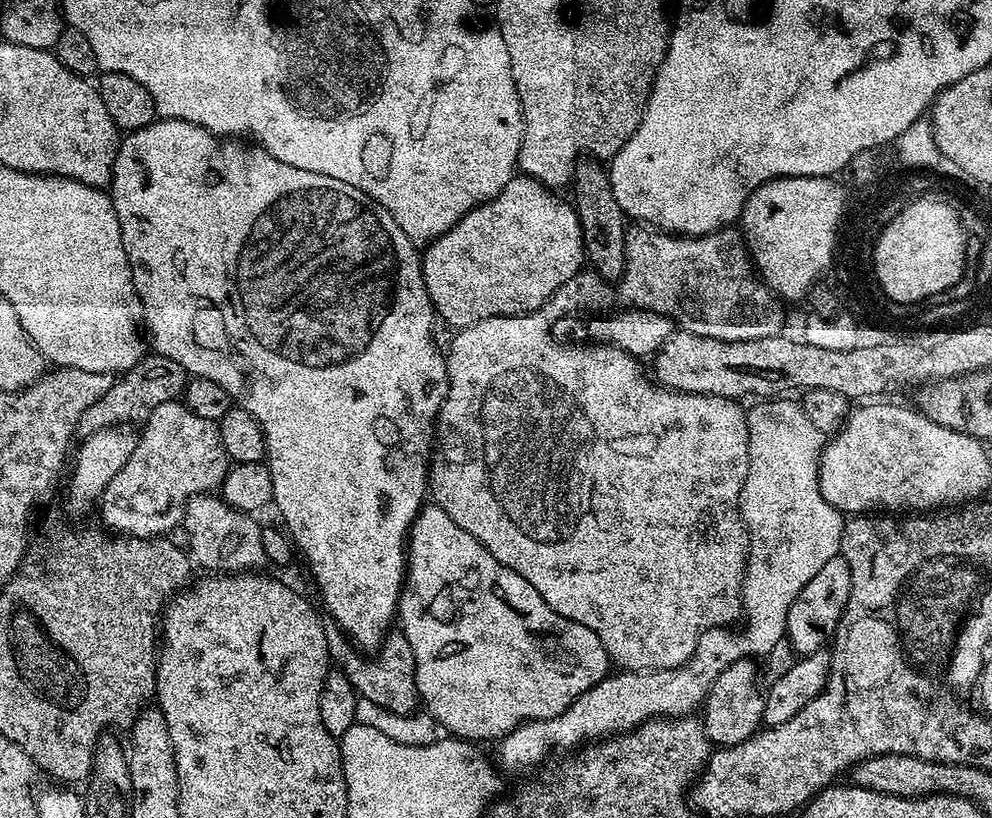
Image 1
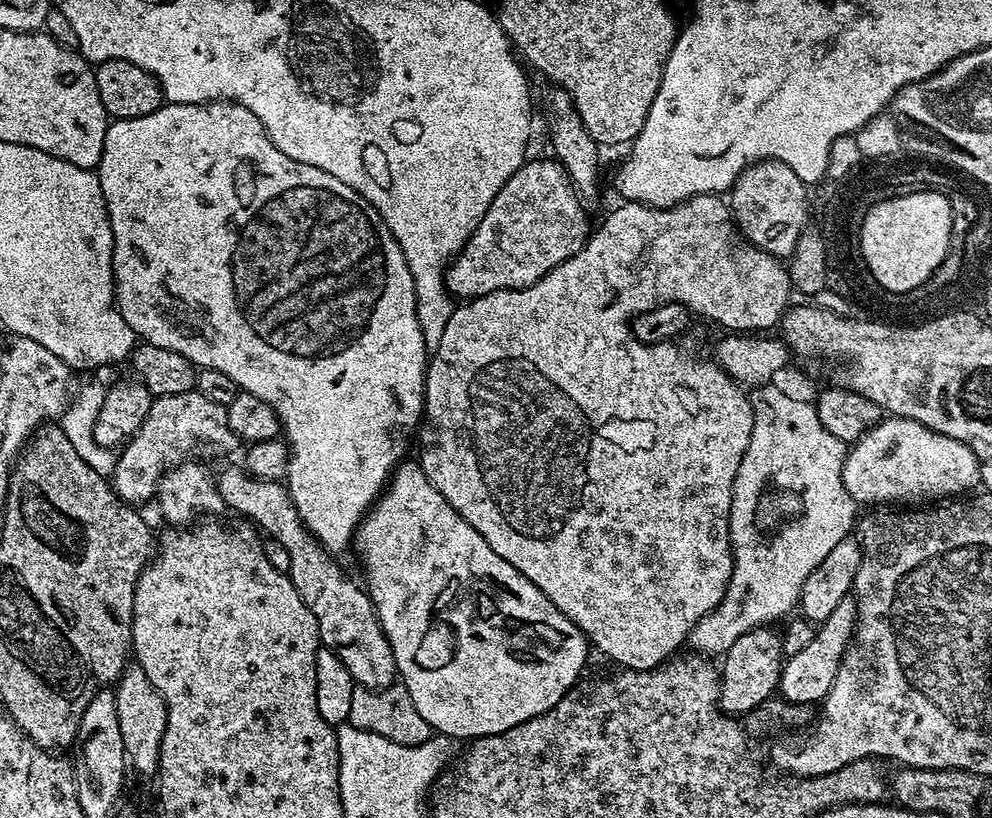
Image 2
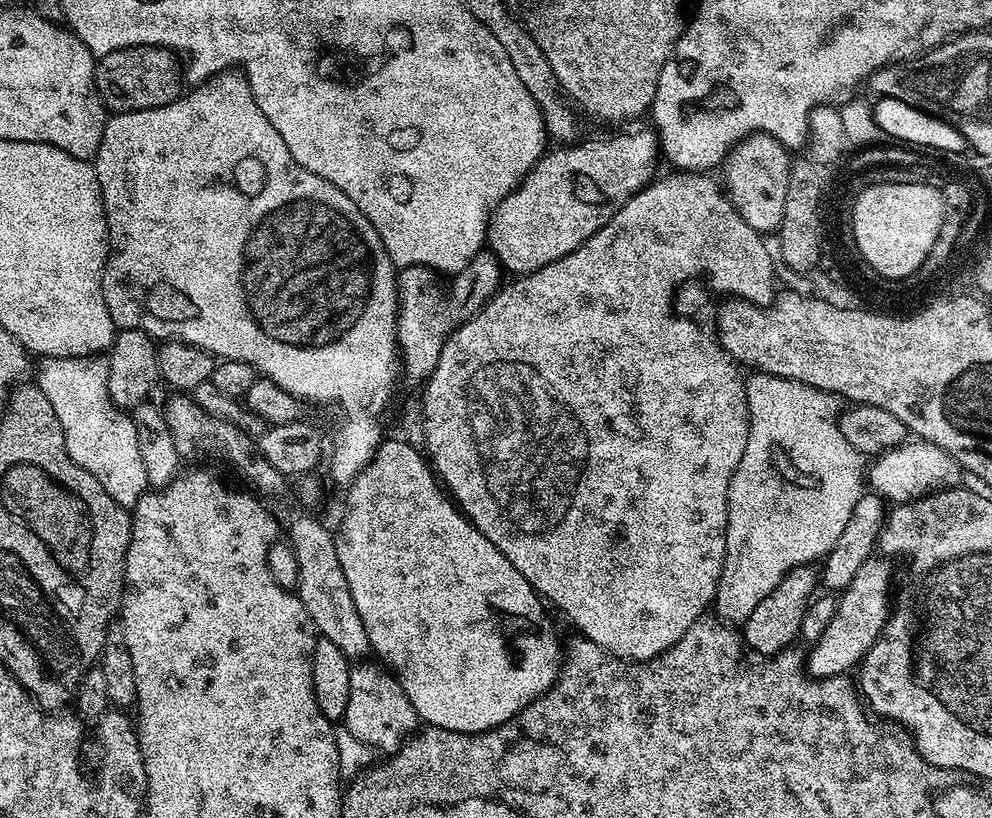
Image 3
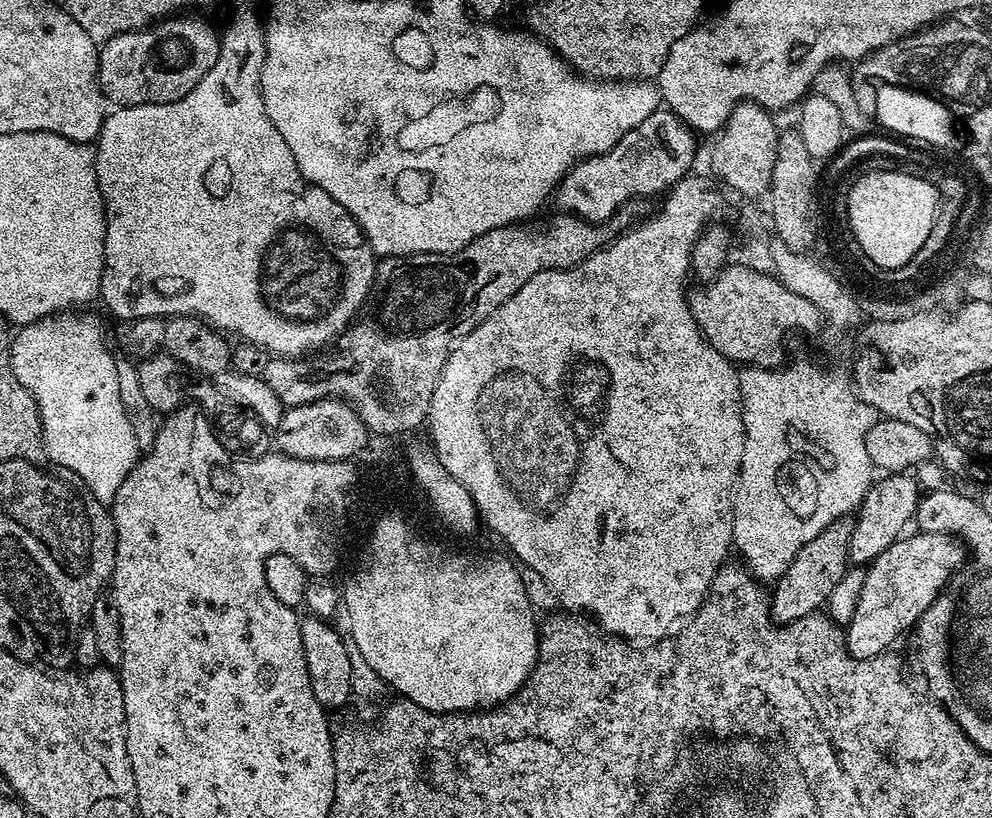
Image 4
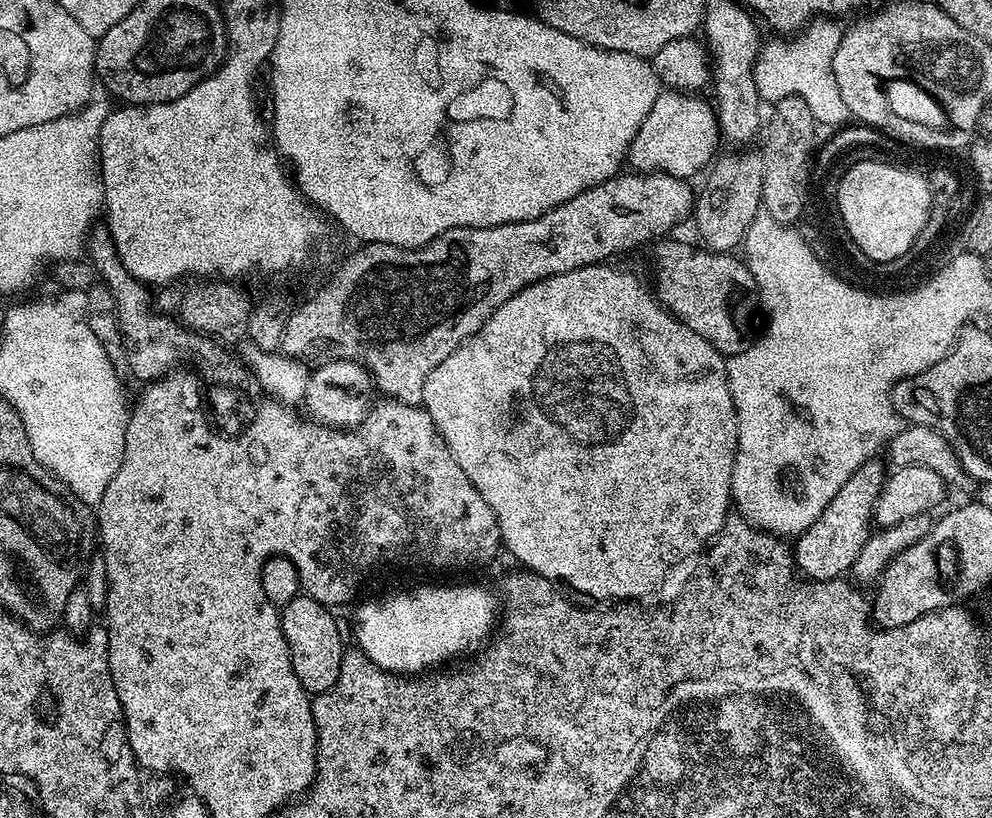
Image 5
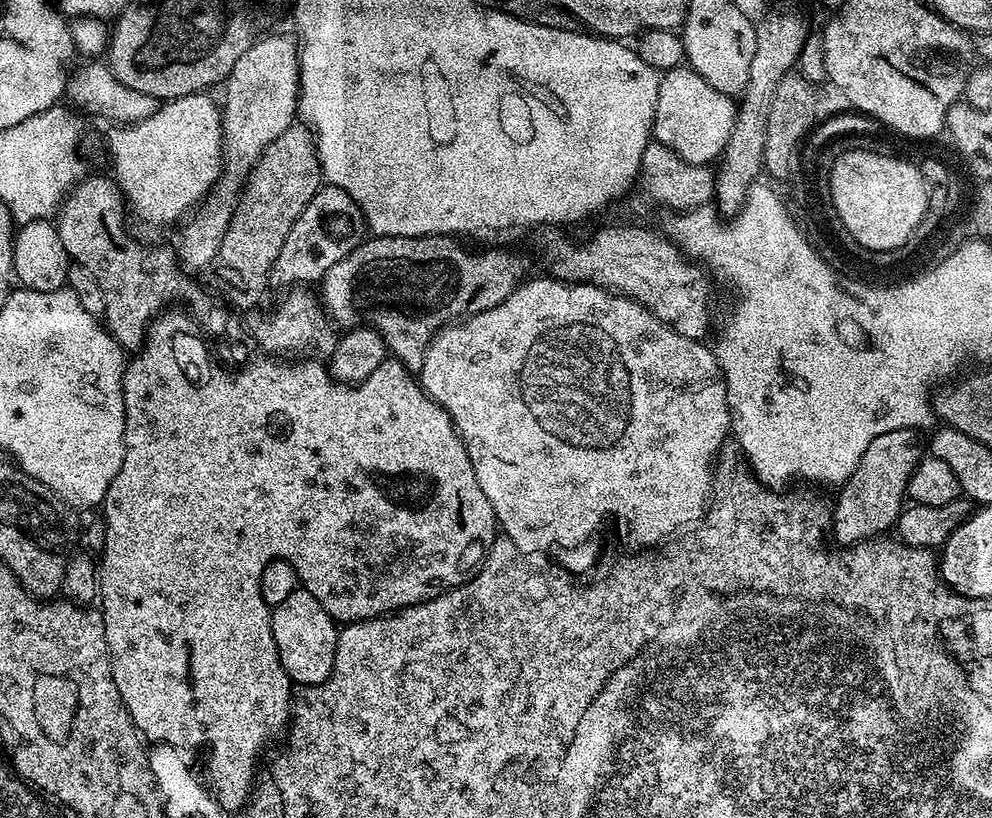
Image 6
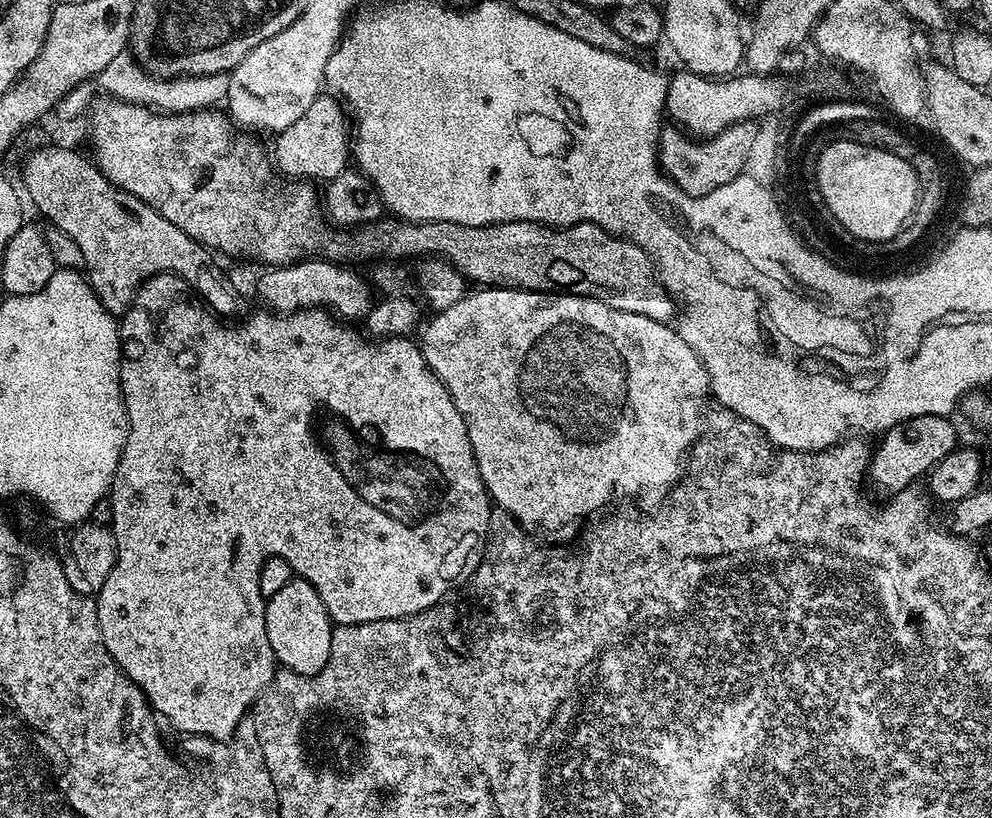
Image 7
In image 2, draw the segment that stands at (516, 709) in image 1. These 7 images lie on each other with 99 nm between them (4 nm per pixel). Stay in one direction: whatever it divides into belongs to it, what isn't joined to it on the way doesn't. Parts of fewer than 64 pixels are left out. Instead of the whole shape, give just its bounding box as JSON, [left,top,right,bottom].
[358,463,590,742]

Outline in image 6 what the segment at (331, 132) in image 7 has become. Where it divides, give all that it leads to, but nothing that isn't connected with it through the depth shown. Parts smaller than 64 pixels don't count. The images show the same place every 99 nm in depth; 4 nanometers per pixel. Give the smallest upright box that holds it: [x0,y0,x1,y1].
[210,128,322,309]

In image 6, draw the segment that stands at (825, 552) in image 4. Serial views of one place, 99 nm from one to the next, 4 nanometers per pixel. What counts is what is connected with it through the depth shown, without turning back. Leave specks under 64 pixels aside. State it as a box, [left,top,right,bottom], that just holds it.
[830,428,922,545]

